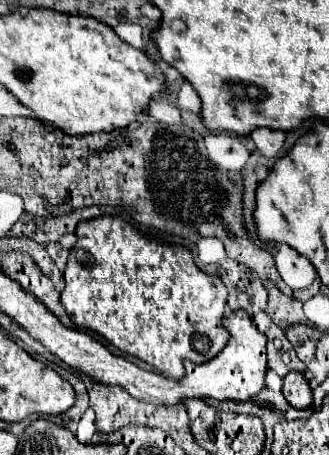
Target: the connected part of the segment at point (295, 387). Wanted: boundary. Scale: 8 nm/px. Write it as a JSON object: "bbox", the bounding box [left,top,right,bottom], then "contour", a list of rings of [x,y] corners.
{"bbox":[283,372,311,408],"contour":[[[289,372],[283,378],[283,394],[293,408],[311,408],[311,386],[301,372]]]}

